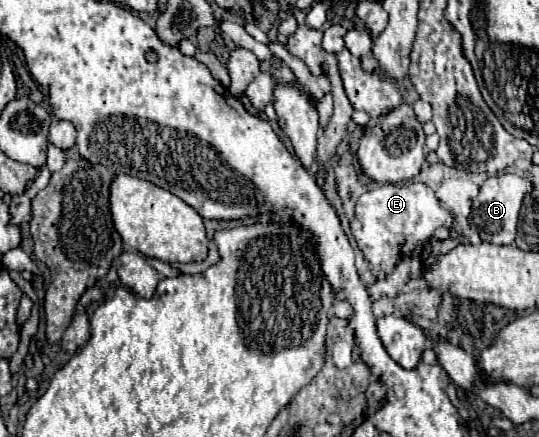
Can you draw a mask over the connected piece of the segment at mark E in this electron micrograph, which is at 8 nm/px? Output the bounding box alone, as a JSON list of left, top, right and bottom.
[351,182,453,276]

